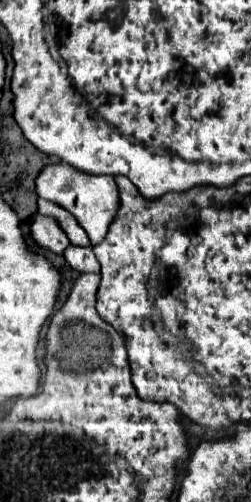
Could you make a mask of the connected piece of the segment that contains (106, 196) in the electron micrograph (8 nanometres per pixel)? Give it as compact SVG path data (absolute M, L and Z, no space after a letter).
M68 163L46 165L36 177L36 193L38 197L54 201L56 205L70 211L80 223L80 227L88 233L90 245L98 245L104 239L108 225L118 211L118 187L112 175L88 175L76 171L74 167L68 167Z

